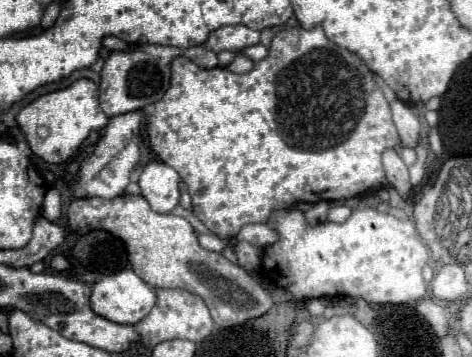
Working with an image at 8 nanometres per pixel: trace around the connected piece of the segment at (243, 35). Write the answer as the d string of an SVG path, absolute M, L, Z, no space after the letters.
M223 26L217 28L209 34L205 46L209 50L213 50L215 54L223 52L223 50L231 50L231 52L241 52L247 46L259 44L259 32L251 30L247 26Z

